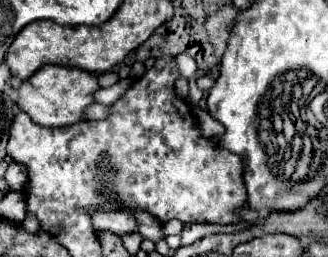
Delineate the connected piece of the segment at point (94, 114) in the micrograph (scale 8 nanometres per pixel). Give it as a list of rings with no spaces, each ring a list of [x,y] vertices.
[[[93,103],[84,110],[83,117],[86,120],[99,120],[106,118],[110,113],[110,106]]]

